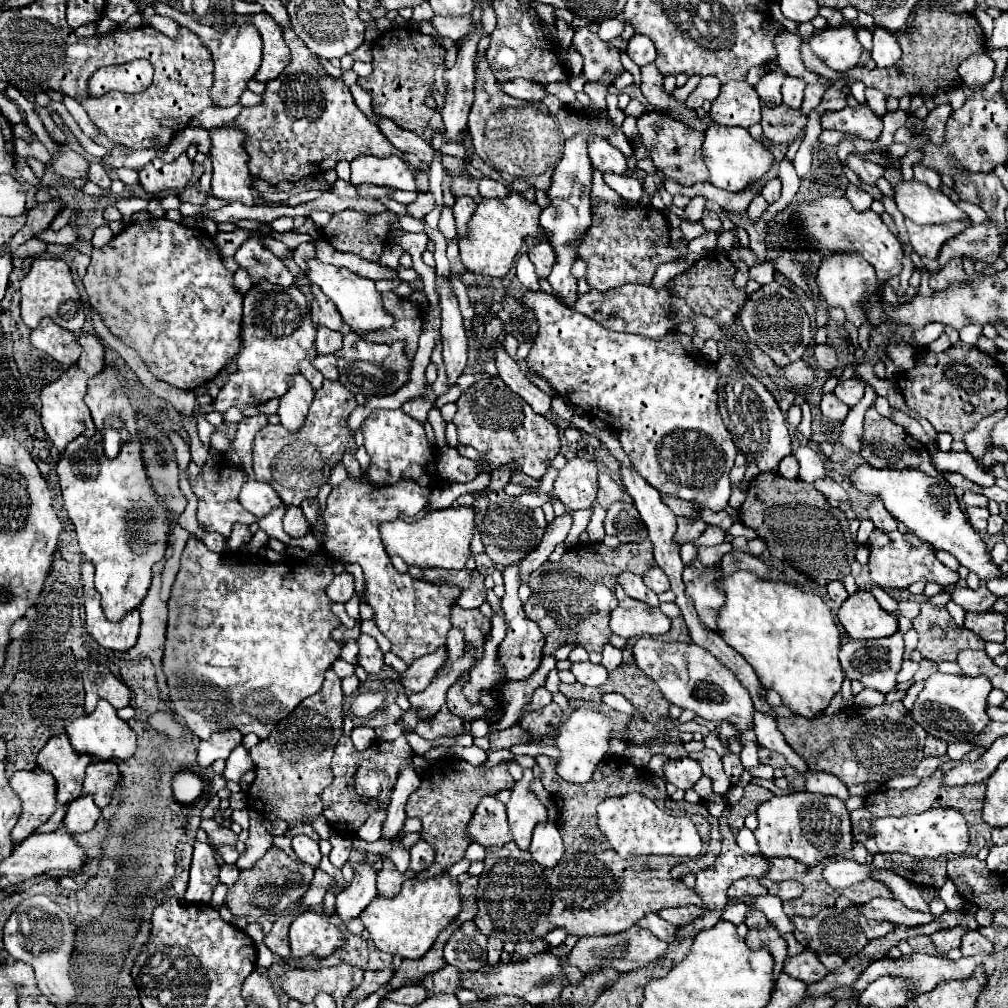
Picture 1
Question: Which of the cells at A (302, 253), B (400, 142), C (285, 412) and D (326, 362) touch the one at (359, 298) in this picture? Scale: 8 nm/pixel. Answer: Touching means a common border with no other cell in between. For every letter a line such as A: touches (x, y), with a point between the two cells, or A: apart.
A: touches (306, 263)
B: apart
C: apart
D: apart

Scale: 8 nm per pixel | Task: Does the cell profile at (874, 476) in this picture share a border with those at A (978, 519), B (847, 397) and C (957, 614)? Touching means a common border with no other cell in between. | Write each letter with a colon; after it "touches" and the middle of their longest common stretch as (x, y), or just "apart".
A: touches (970, 524)
B: apart
C: apart

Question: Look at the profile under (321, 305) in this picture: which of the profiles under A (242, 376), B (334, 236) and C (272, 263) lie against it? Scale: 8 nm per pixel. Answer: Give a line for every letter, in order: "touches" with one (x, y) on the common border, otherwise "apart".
A: touches (310, 316)
B: apart
C: apart

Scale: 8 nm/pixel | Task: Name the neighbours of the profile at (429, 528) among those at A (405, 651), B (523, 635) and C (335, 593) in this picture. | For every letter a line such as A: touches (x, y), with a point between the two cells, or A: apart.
A: touches (381, 537)
B: apart
C: apart

